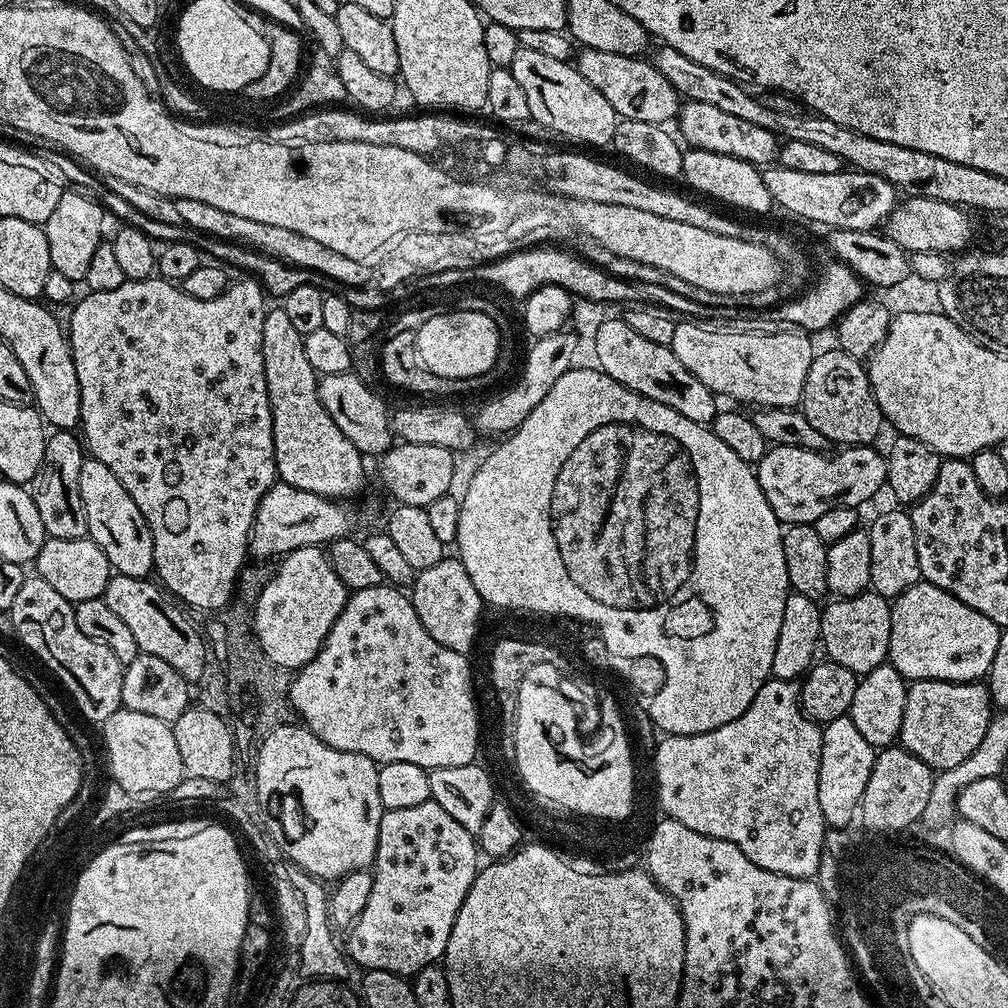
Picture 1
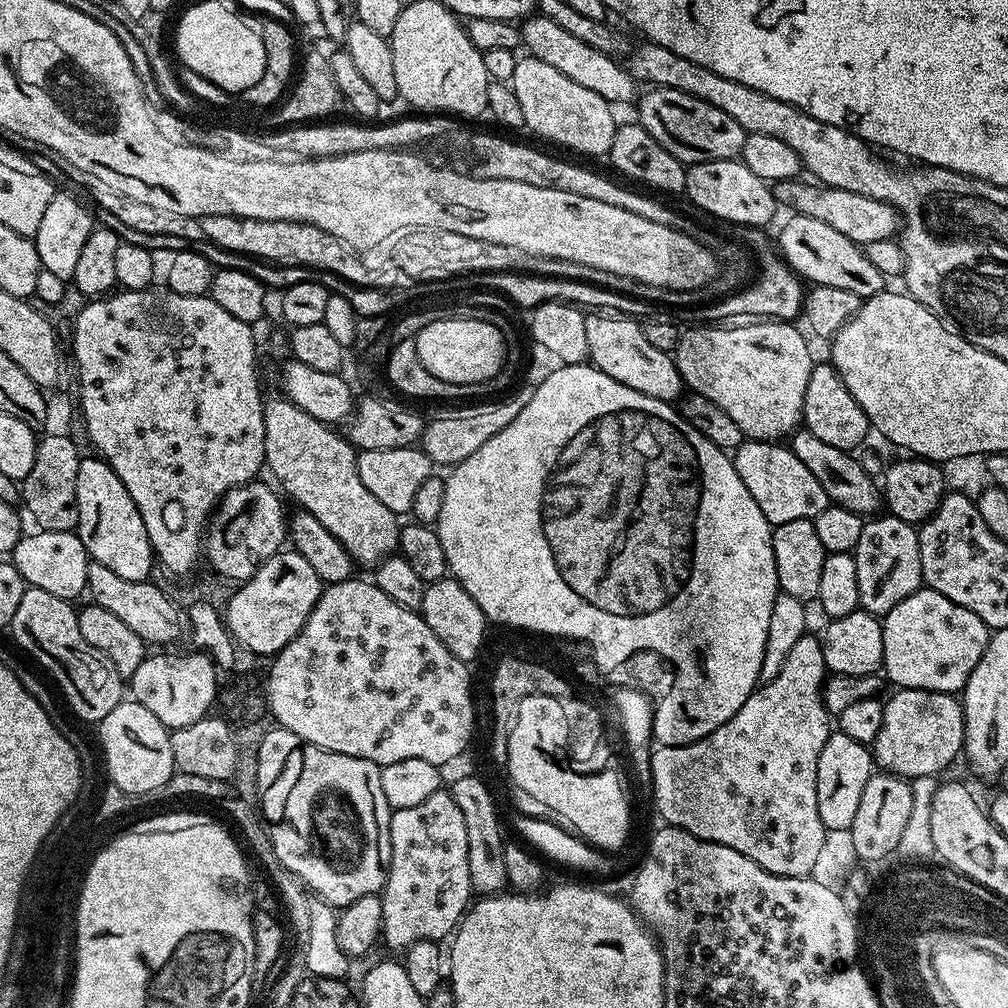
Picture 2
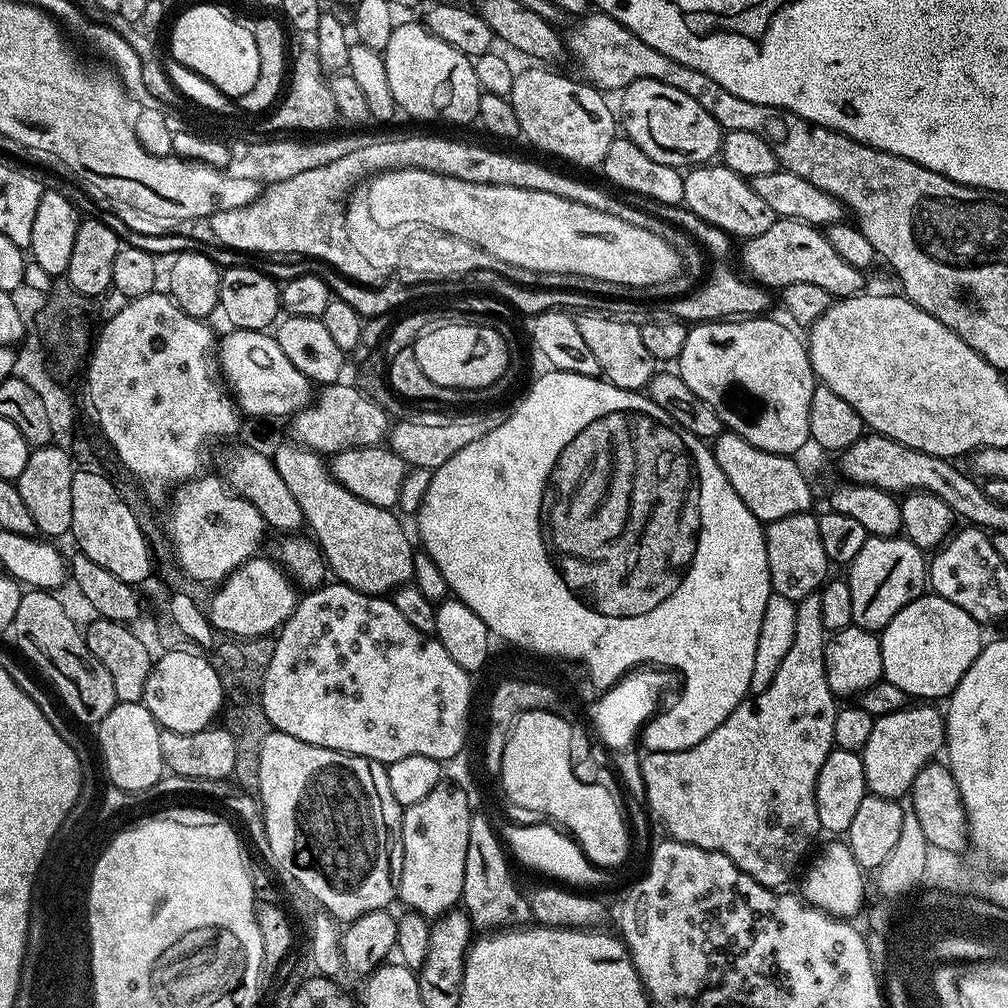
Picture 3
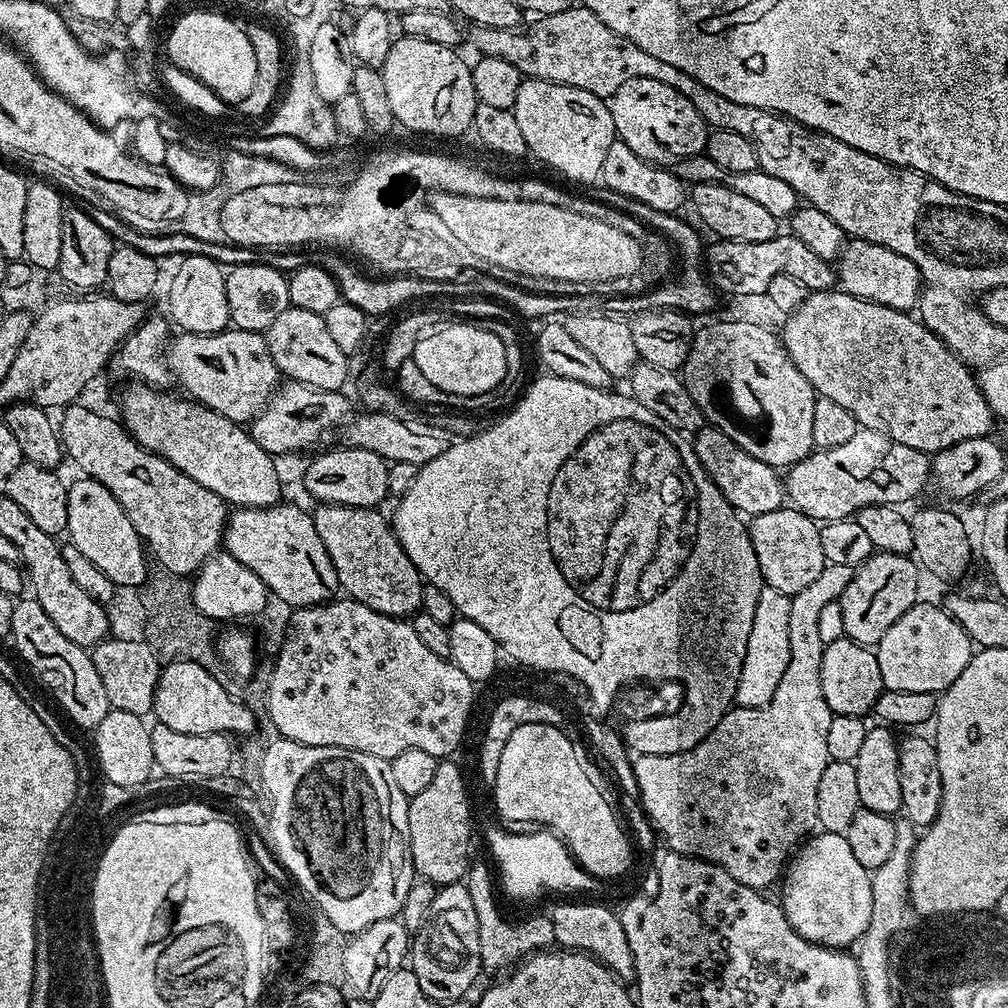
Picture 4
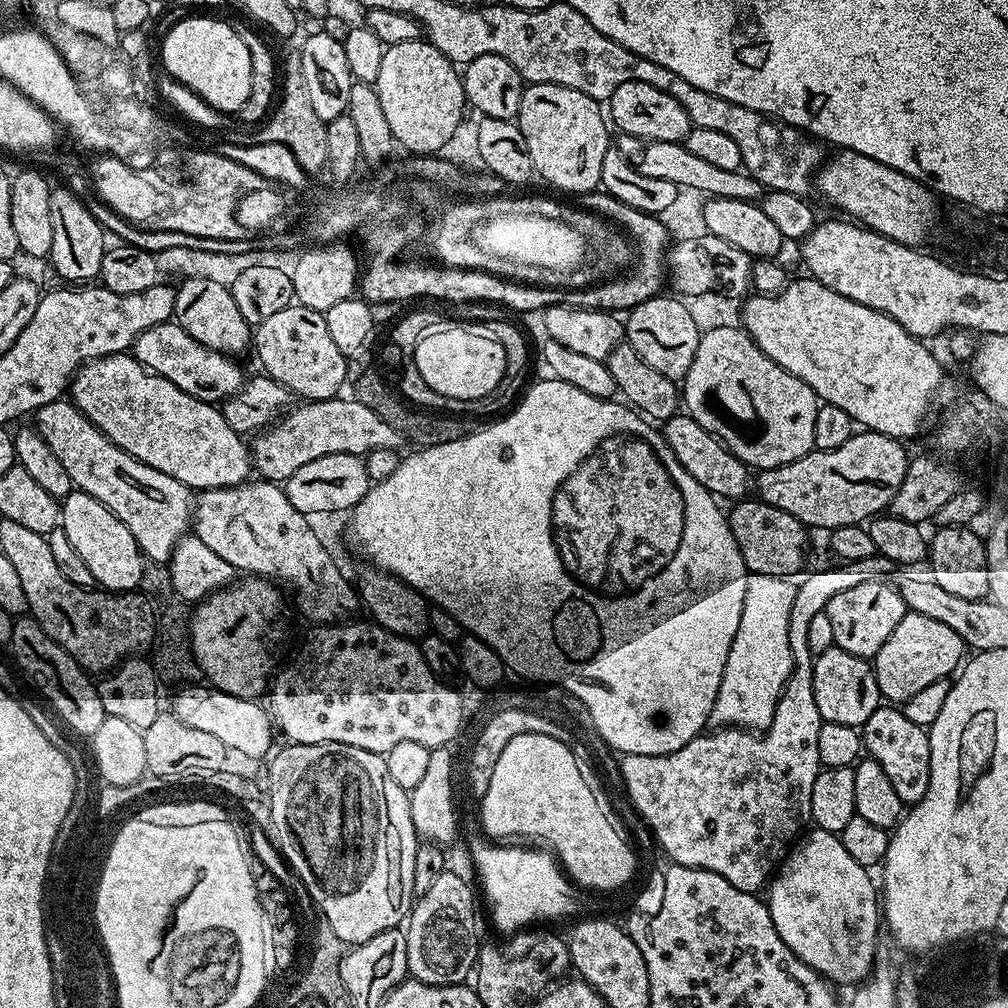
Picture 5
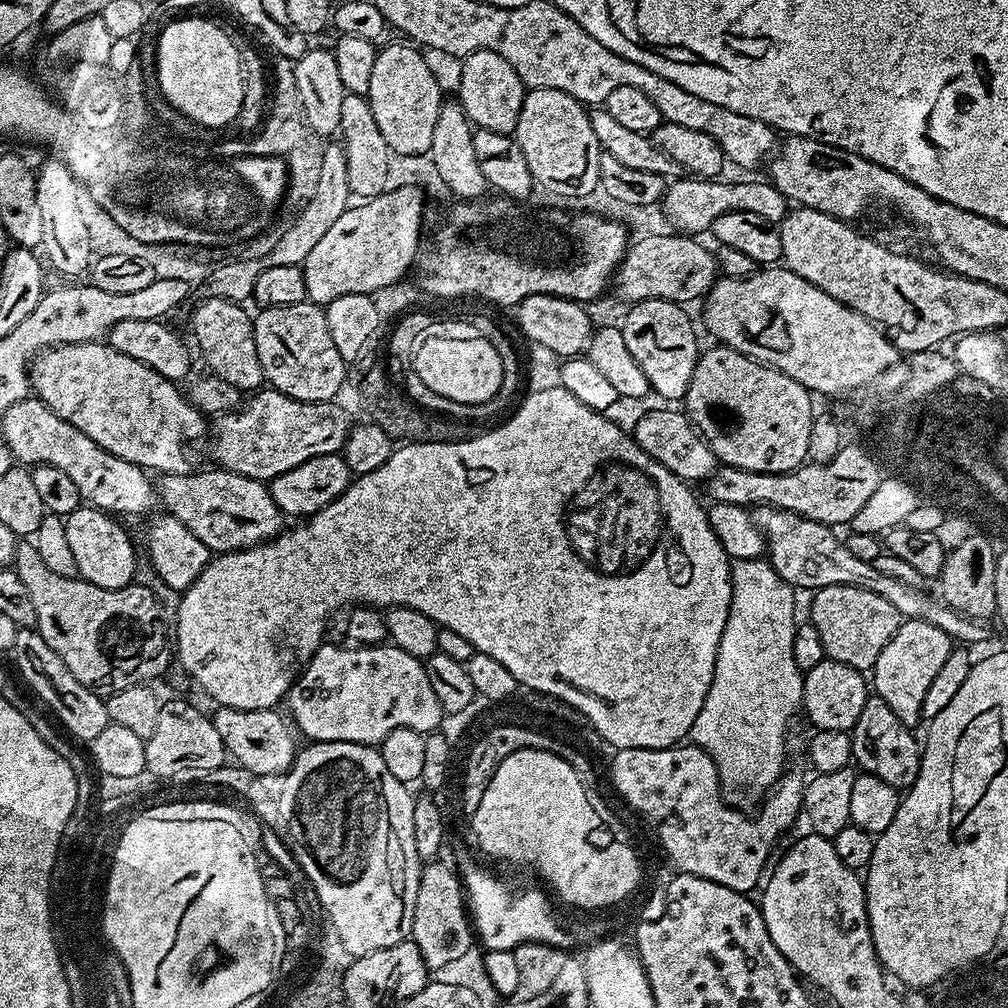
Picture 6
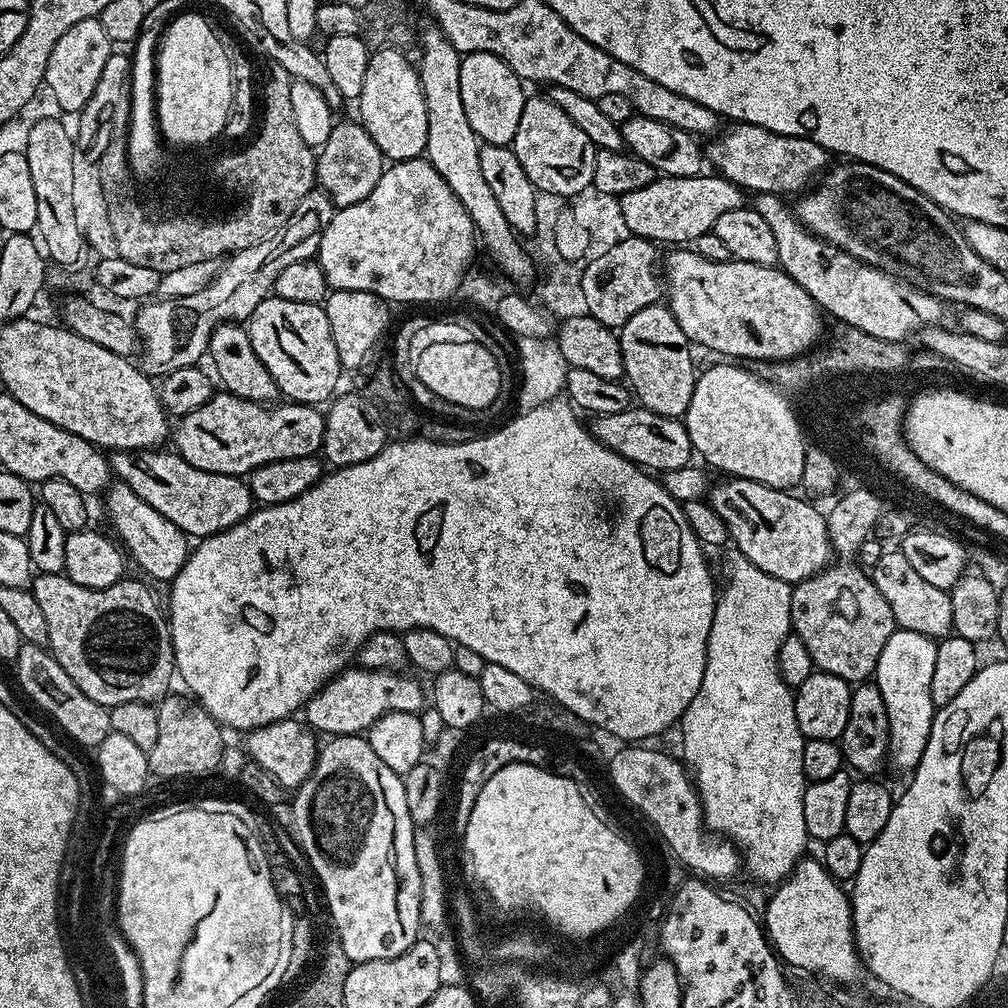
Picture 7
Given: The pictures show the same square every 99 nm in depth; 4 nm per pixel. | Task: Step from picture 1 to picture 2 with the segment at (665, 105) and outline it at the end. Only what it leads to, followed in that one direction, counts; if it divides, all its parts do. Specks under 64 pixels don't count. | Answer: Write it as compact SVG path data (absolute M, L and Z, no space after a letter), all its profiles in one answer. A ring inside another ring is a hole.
M533 14L519 25L519 29L523 47L531 56L554 66L554 70L566 74L566 78L578 82L578 86L586 86L586 90L594 90L594 94L598 94L613 106L628 104L632 99L633 103L637 99L638 82L625 65L623 68L619 64L621 63L619 59L609 56L602 50L594 50L594 46L572 37L568 31L562 30L562 26L558 26L558 22L541 14Z

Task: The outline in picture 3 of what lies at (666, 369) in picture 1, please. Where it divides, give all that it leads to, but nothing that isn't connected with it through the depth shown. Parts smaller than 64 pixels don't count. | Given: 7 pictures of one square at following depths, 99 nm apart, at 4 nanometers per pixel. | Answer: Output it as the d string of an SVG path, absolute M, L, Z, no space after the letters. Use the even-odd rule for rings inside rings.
M593 310L584 317L581 315L576 325L586 341L586 347L593 352L595 360L598 361L603 379L631 392L647 389L648 383L656 377L658 362L642 342L639 323L628 318L606 316Z

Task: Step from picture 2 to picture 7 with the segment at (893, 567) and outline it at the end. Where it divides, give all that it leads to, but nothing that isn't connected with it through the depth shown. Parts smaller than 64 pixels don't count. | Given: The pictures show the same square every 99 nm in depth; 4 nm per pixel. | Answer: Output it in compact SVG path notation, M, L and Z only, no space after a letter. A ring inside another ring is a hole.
M835 564L793 587L792 632L802 638L819 671L849 682L864 682L875 673L882 646L897 631L896 619L863 567Z

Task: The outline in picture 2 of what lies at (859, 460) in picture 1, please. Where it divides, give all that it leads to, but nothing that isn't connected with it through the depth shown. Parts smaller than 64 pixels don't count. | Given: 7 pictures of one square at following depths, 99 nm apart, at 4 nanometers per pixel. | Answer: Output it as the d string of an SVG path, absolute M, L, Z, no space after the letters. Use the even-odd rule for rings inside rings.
M749 440L738 445L731 453L732 464L738 470L738 478L746 482L746 490L754 497L754 502L766 514L769 524L775 526L782 522L795 520L815 520L822 510L826 510L830 503L822 482L806 470L802 458L792 453L791 447L780 442L767 440Z

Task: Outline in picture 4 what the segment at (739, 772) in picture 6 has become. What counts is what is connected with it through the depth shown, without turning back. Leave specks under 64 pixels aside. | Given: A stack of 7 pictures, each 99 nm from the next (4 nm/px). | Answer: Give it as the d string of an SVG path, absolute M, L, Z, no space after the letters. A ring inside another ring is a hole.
M764 587L758 594L758 607L754 610L754 626L750 626L750 642L746 642L746 658L742 674L736 683L735 703L742 708L766 706L790 666L790 602L791 596L777 588Z

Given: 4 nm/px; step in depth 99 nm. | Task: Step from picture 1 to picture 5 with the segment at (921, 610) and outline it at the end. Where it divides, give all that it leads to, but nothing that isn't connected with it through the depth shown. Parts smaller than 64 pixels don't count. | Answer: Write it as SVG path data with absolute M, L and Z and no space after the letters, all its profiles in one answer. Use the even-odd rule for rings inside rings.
M905 611L902 622L894 626L894 634L886 638L882 650L878 650L874 657L881 697L888 702L903 702L914 698L914 694L930 686L930 682L949 679L961 667L965 659L964 652L964 640L958 638L950 626L934 618L926 618L926 614Z

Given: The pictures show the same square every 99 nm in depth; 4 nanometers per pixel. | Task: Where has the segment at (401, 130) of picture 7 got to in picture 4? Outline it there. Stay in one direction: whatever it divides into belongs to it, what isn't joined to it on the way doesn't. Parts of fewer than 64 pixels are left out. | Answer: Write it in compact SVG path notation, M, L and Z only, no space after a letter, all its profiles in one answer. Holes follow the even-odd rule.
M401 35L393 39L382 71L386 82L386 99L401 129L404 127L412 132L425 132L428 136L460 136L472 128L478 101L469 61L464 61L458 52L455 47L436 45L420 37Z

